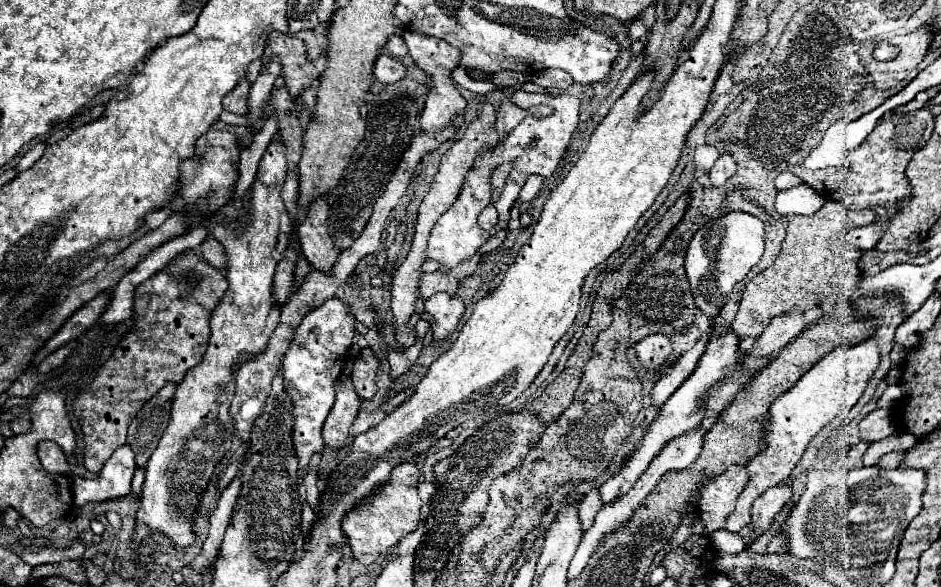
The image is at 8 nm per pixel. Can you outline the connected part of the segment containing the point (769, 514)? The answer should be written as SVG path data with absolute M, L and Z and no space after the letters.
M782 483L774 485L772 489L766 489L752 505L752 525L758 533L764 533L770 523L774 521L776 513L790 501L792 497L792 485Z

